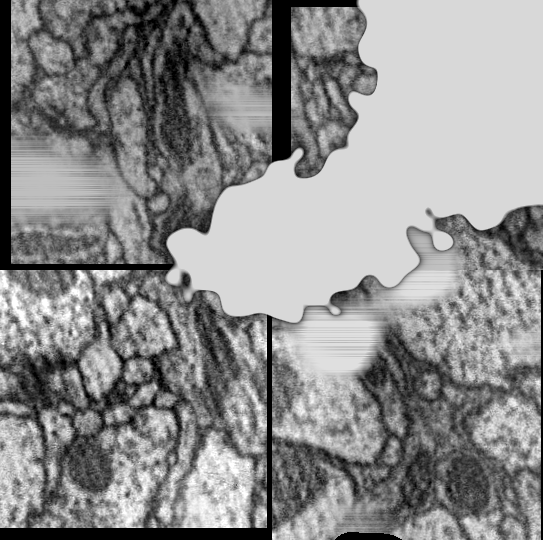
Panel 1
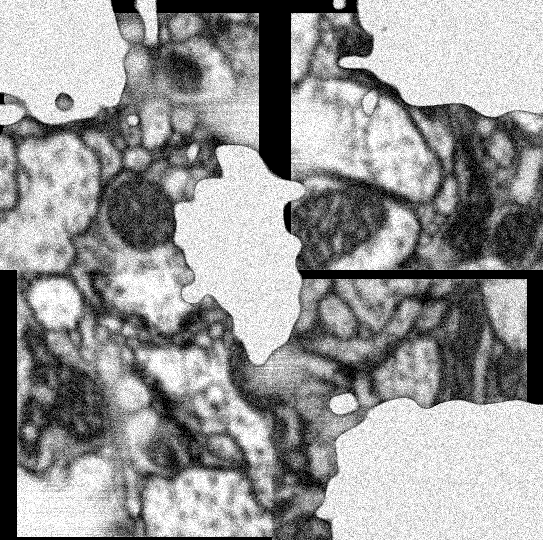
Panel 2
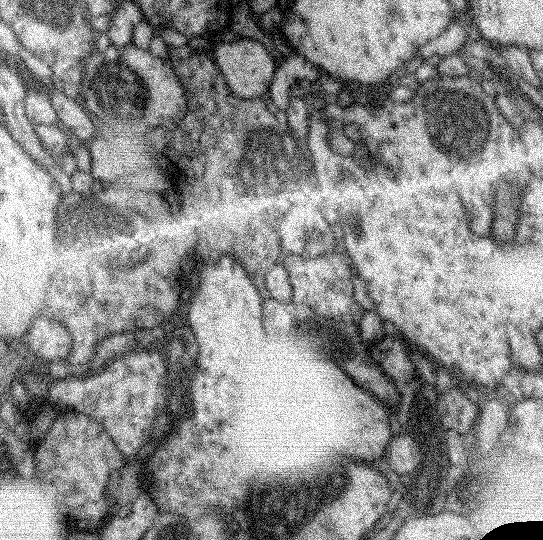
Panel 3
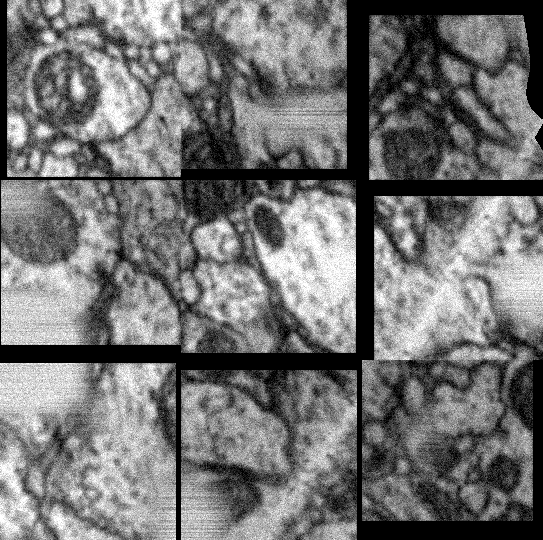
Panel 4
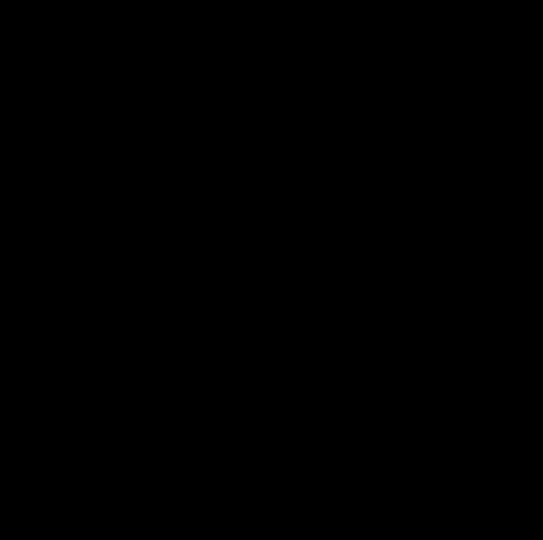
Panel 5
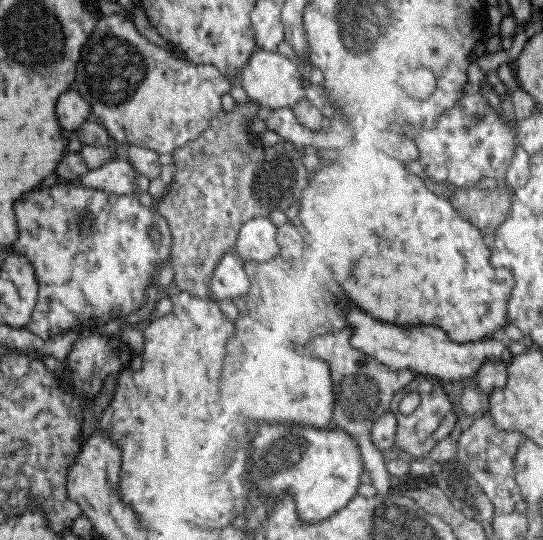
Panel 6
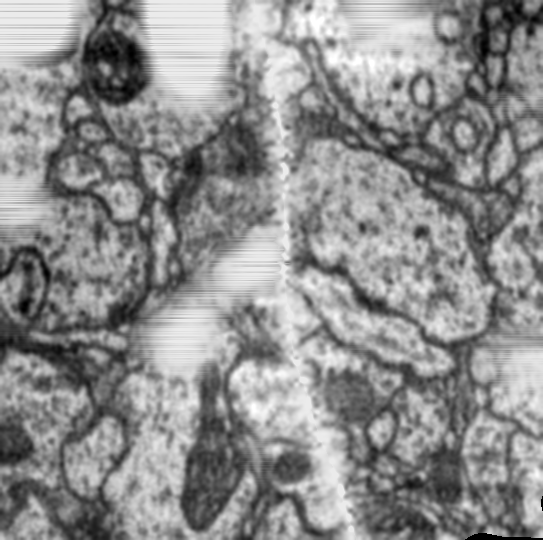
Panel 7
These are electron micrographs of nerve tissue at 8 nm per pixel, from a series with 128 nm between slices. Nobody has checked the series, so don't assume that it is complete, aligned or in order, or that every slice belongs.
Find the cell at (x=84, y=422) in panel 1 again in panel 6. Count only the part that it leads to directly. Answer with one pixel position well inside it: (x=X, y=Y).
(x=73, y=168)

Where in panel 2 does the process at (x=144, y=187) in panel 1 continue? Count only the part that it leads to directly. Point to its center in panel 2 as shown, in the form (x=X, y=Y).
(x=407, y=382)

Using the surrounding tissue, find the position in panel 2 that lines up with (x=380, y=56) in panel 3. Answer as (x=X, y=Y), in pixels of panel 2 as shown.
(x=196, y=311)

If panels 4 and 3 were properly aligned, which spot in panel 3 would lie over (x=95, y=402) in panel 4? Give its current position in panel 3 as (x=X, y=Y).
(x=184, y=392)

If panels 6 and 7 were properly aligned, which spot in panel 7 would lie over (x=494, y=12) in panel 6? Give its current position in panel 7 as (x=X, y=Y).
(x=488, y=12)

